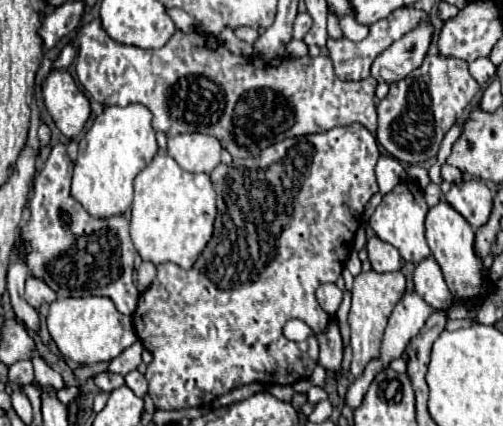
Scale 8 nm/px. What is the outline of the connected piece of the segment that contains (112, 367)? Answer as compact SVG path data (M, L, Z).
M139 341L133 343L129 349L125 349L125 353L121 353L121 357L115 357L115 359L107 365L107 371L125 375L125 373L137 369L137 365L141 363L141 351L143 351L143 345L141 345Z

